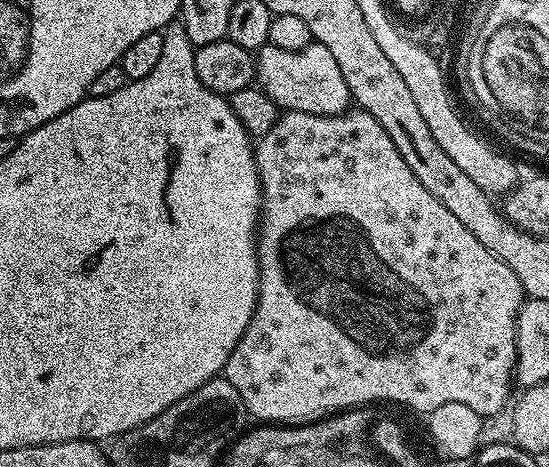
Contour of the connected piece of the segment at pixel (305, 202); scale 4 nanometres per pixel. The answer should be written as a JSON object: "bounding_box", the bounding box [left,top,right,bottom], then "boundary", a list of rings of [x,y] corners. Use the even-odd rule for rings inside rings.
{"bounding_box":[222,108,526,424],"boundary":[[[359,108],[349,109],[343,114],[307,114],[297,110],[281,113],[277,117],[274,128],[270,128],[270,132],[266,132],[266,136],[262,136],[255,143],[254,157],[256,171],[260,177],[262,195],[262,213],[256,240],[256,257],[260,259],[260,288],[256,292],[256,307],[252,313],[250,324],[246,328],[246,332],[242,332],[234,352],[230,352],[222,371],[225,380],[234,384],[238,396],[242,396],[242,404],[251,417],[253,414],[254,417],[261,418],[259,421],[264,424],[303,424],[309,420],[321,419],[333,412],[349,408],[363,408],[366,400],[388,400],[393,404],[401,402],[402,405],[409,406],[412,410],[421,410],[421,412],[439,408],[441,404],[466,404],[466,408],[474,408],[474,412],[478,412],[481,416],[496,414],[504,405],[506,405],[505,407],[509,405],[508,393],[511,392],[512,386],[514,387],[516,368],[516,317],[520,315],[520,307],[526,301],[522,284],[518,280],[518,276],[514,276],[514,272],[510,272],[510,267],[507,264],[502,264],[502,260],[498,260],[498,256],[494,256],[494,252],[490,252],[490,248],[485,248],[474,237],[474,232],[470,232],[470,228],[464,227],[458,220],[458,216],[454,216],[454,212],[450,212],[450,208],[446,208],[446,204],[442,204],[442,200],[430,196],[430,192],[426,192],[426,188],[422,188],[422,180],[418,180],[418,176],[414,176],[414,172],[410,172],[410,164],[406,164],[406,160],[402,160],[402,152],[398,152],[398,148],[394,148],[394,140],[390,140],[390,136],[386,136],[386,128],[382,128],[382,124],[378,124],[378,120],[374,120],[374,116],[370,116],[365,110]]]}

